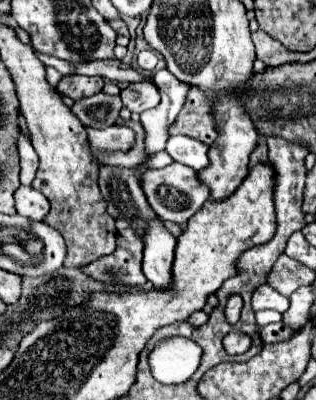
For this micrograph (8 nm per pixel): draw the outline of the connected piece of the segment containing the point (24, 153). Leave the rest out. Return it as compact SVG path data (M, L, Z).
M19 132L17 150L19 150L19 158L21 158L21 184L29 186L31 180L35 178L35 172L37 172L39 160L37 160L37 154L35 154L31 142L25 138L23 132Z

